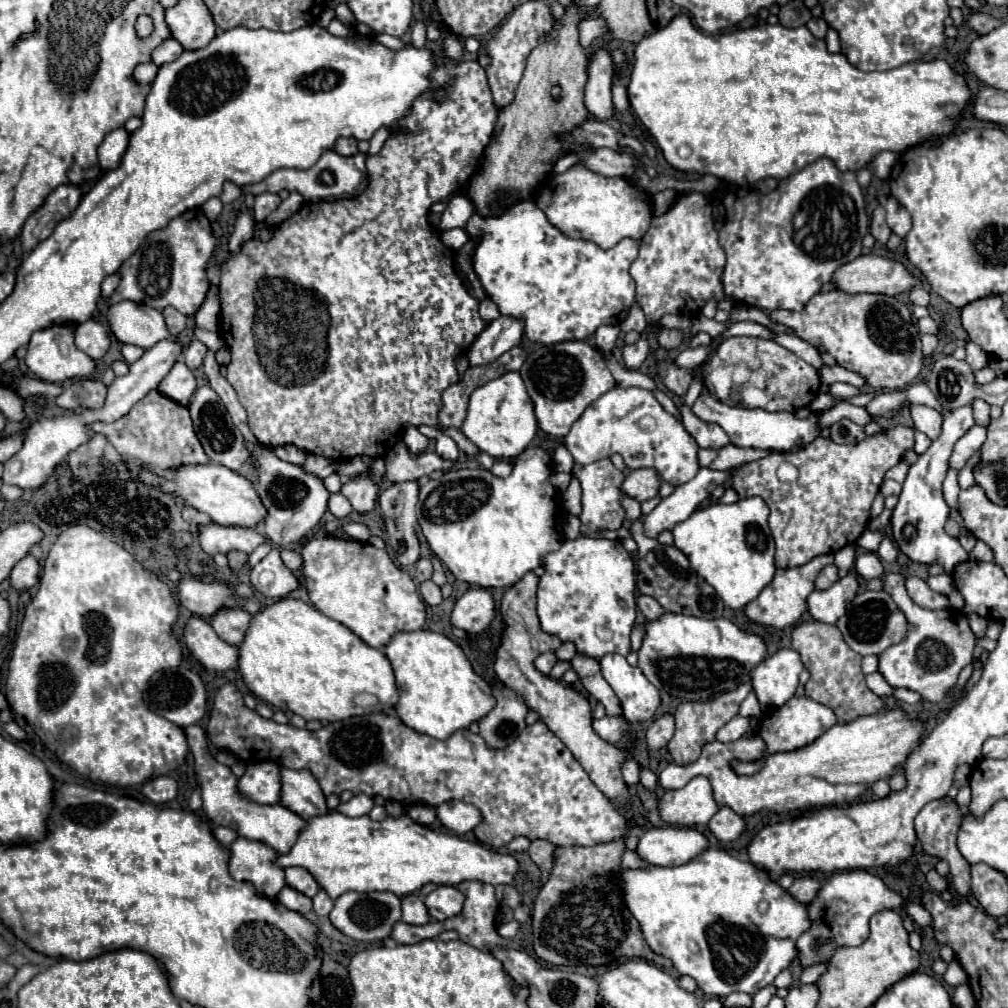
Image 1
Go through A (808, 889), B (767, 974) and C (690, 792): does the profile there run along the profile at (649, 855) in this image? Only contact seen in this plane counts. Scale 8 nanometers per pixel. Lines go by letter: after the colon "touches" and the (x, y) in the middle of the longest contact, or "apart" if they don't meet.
A: apart
B: touches (680, 864)
C: touches (681, 825)

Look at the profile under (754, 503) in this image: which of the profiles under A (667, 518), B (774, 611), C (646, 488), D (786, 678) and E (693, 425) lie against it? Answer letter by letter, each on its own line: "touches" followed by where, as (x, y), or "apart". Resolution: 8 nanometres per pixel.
A: touches (684, 519)
B: touches (761, 590)
C: apart
D: apart
E: apart

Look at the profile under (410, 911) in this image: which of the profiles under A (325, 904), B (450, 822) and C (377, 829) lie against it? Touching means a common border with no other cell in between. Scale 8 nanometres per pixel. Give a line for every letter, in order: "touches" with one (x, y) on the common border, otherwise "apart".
A: apart
B: apart
C: touches (409, 894)

